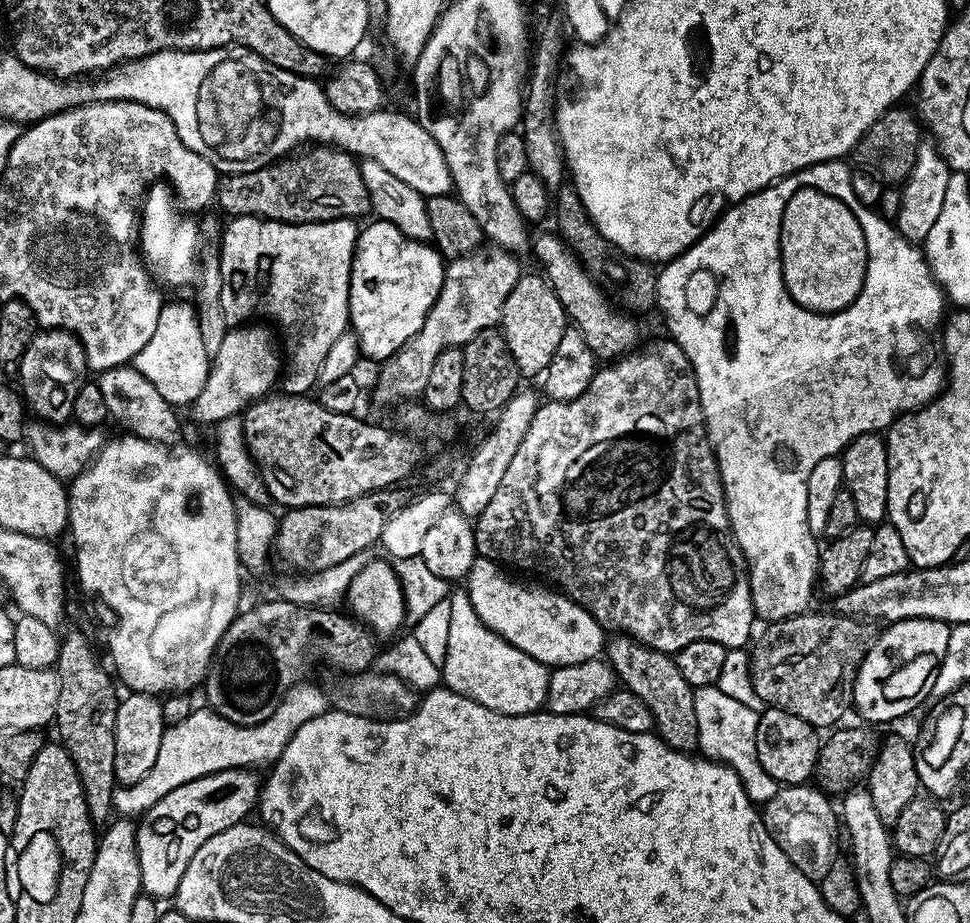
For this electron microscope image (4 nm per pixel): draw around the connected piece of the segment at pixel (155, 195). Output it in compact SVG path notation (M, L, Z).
M153 183L145 191L142 211L138 216L138 248L151 275L161 285L180 288L197 279L198 261L202 256L202 228L192 220L195 219L178 207L176 197L167 183Z

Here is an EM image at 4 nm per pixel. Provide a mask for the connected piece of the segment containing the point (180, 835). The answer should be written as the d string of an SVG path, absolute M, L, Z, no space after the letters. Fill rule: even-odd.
M231 768L228 771L215 772L209 776L194 778L194 782L186 782L186 786L178 786L178 790L170 790L170 794L166 794L158 802L154 802L154 806L143 813L136 830L136 857L138 858L138 866L140 867L140 887L145 893L155 898L162 898L162 896L168 896L168 898L175 897L178 890L178 882L182 882L182 874L186 874L186 866L190 866L190 858L194 858L194 854L198 854L198 850L202 850L202 846L206 846L206 842L210 842L210 838L214 838L214 834L222 834L222 830L230 830L230 826L234 826L235 824L243 824L251 817L248 816L251 812L253 815L262 787L261 777L258 778L256 775L255 771L247 768Z

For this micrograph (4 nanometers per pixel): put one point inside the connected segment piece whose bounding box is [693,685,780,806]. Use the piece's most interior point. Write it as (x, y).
(727, 727)

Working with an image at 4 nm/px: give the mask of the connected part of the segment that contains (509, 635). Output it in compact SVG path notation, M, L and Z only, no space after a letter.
M477 558L466 577L470 602L487 628L530 654L530 658L549 666L584 663L597 659L605 651L605 629L588 609L575 604L555 587L543 583L523 584L503 571L507 572L495 560Z

